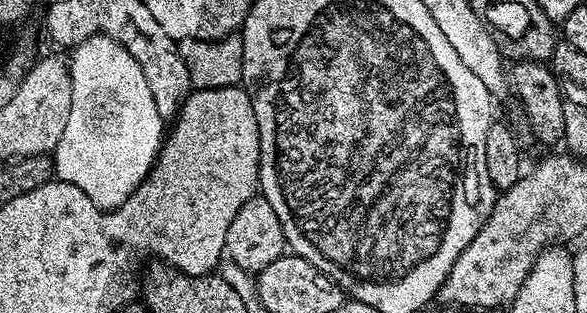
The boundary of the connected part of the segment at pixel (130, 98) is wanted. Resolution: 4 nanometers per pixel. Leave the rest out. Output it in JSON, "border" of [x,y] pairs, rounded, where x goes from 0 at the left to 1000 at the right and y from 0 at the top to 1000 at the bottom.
{"border":[[[170,105],[128,141],[118,211],[118,387],[90,486],[90,559],[99,581],[131,591],[175,674],[194,674],[257,550],[281,441],[281,383],[267,361],[240,208],[184,112]]]}

